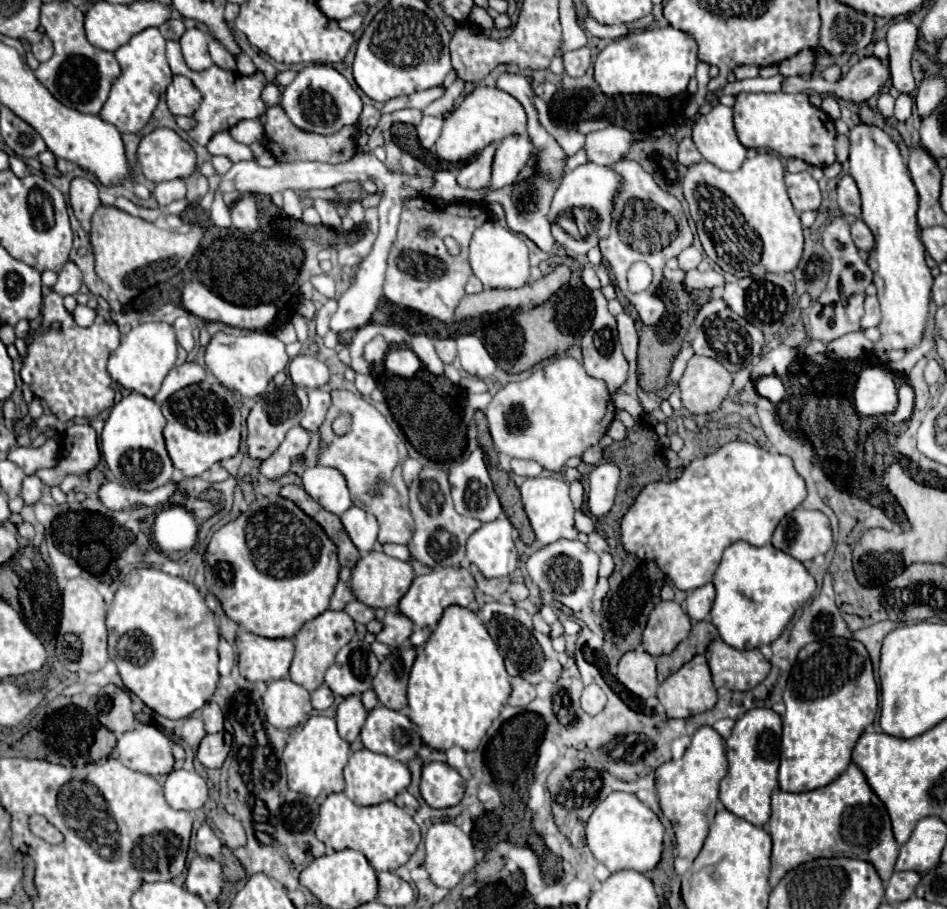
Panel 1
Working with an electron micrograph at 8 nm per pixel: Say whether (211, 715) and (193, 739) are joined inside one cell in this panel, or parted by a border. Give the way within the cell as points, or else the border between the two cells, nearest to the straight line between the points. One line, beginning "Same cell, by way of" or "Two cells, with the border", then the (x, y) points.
Two cells, with the border (199, 716), (202, 718), (202, 721), (204, 722), (204, 729), (206, 730), (206, 733)

